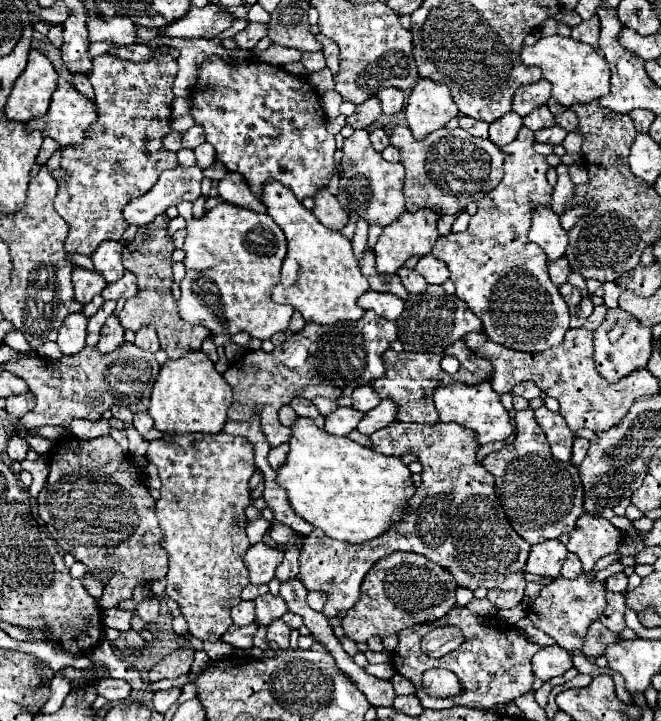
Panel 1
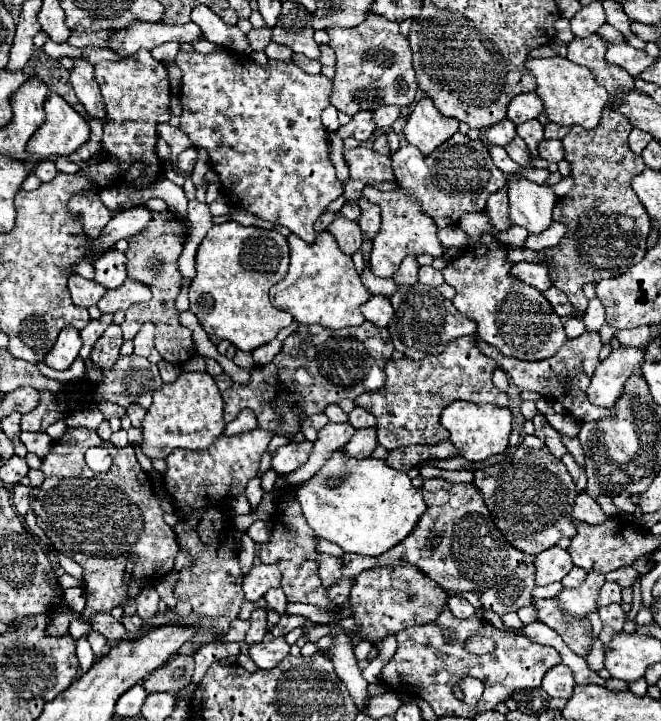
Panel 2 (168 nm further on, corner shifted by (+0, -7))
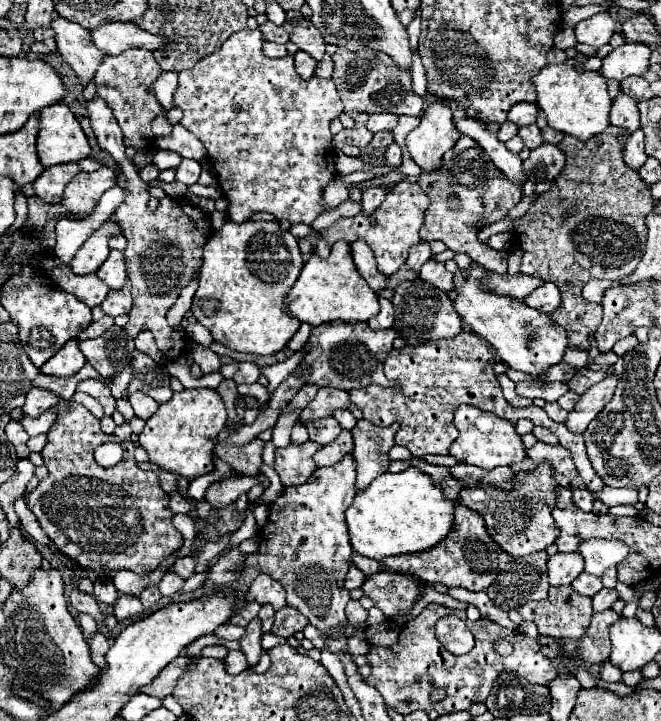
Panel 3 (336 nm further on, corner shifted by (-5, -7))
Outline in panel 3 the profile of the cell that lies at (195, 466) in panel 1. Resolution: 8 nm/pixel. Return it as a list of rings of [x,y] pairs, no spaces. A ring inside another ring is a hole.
[[[253,439],[251,443],[247,443],[245,447],[237,447],[237,445],[225,445],[219,443],[215,447],[215,457],[229,463],[233,471],[237,471],[239,475],[255,475],[259,473],[261,467],[261,451],[263,451],[263,441],[261,439]]]

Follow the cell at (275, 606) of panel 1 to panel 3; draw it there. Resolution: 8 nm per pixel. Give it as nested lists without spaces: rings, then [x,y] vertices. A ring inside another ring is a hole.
[[[251,619],[251,623],[245,627],[245,635],[239,639],[239,649],[247,657],[247,667],[255,667],[261,655],[261,621]]]

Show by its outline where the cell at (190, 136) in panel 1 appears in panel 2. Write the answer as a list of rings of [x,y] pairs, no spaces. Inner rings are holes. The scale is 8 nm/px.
[[[190,145],[188,149],[184,149],[184,151],[178,155],[176,165],[178,165],[178,169],[180,169],[182,173],[188,173],[188,171],[194,169],[196,159],[198,159],[198,149],[196,149],[194,145]]]

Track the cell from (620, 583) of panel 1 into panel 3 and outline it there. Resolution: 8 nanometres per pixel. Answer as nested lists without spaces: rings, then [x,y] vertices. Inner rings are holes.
[[[603,587],[595,597],[593,597],[593,611],[599,613],[599,611],[605,611],[611,607],[611,603],[617,599],[617,591],[615,589],[607,589]]]

